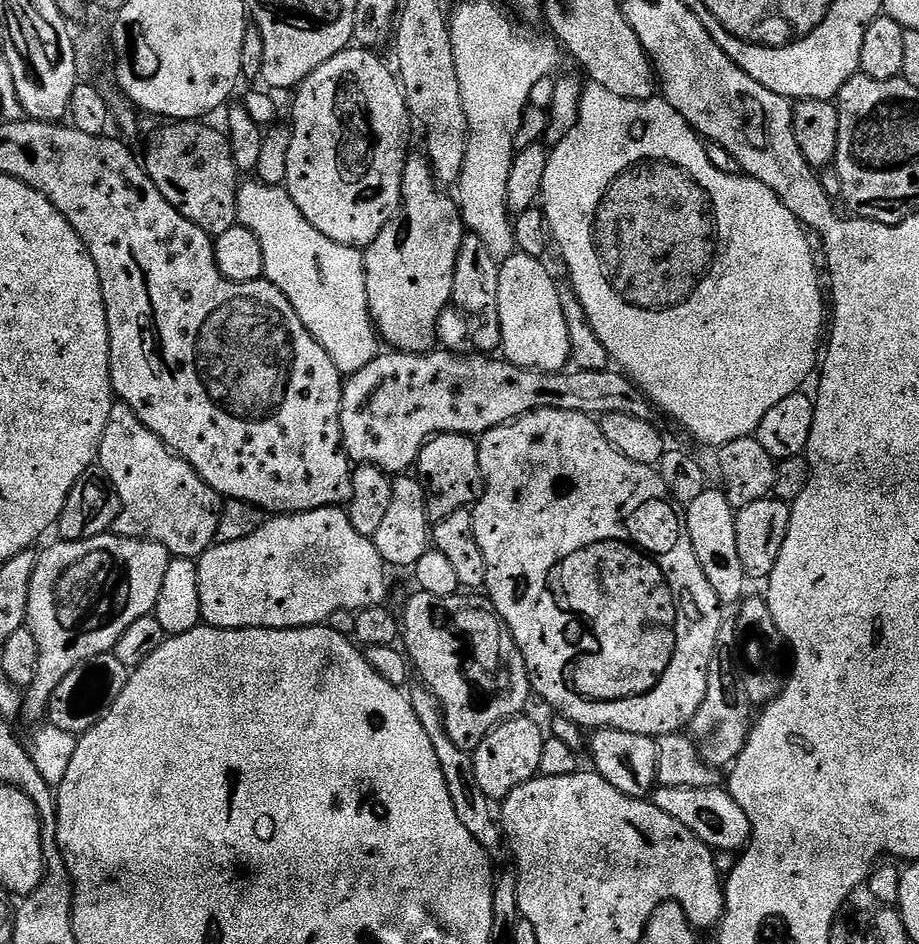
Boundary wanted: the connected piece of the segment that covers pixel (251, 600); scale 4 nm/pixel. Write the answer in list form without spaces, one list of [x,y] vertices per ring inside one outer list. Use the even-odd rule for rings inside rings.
[[[319,508],[309,512],[289,512],[276,514],[262,526],[256,526],[249,537],[225,544],[215,543],[199,556],[198,594],[200,595],[200,614],[203,623],[210,628],[312,628],[316,624],[324,624],[334,614],[334,610],[346,610],[357,613],[362,608],[375,608],[383,605],[388,596],[388,580],[384,577],[386,565],[382,554],[378,554],[375,539],[358,534],[350,522],[347,511],[339,508]]]

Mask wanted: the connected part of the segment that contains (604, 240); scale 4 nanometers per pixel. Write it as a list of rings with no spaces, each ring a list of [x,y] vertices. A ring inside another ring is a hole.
[[[585,83],[580,94],[580,117],[574,130],[570,130],[570,134],[566,134],[566,138],[562,138],[562,142],[549,151],[542,211],[548,217],[555,247],[557,244],[564,255],[571,288],[585,308],[585,316],[608,352],[611,363],[636,383],[659,411],[661,408],[669,412],[702,443],[723,446],[743,436],[752,436],[762,418],[766,418],[766,414],[770,414],[770,410],[774,410],[782,398],[797,395],[803,389],[800,387],[807,382],[808,375],[817,371],[818,353],[826,332],[826,296],[820,293],[816,260],[808,245],[809,233],[788,205],[780,201],[765,184],[747,174],[731,176],[722,173],[707,158],[705,145],[686,118],[682,118],[682,114],[674,110],[667,100],[627,100],[618,98],[618,94],[610,94],[610,90],[602,86]]]

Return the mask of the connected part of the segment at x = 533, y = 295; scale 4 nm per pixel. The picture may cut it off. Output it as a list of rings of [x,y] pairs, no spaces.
[[[517,251],[500,265],[498,306],[503,359],[535,372],[559,372],[571,361],[570,334],[559,301],[558,280],[548,273],[543,259]]]

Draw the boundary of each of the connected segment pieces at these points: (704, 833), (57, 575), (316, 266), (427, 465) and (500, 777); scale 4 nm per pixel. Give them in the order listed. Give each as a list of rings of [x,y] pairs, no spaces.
[[[657,787],[650,797],[652,803],[662,810],[662,814],[670,814],[670,818],[682,822],[697,836],[703,844],[720,852],[739,853],[748,847],[752,839],[750,818],[746,818],[746,810],[734,802],[734,798],[723,787],[711,788],[661,788]]]
[[[105,534],[89,540],[60,540],[36,557],[34,578],[30,582],[30,602],[26,626],[38,642],[38,674],[22,696],[22,712],[36,720],[45,715],[48,703],[58,690],[58,682],[82,662],[112,652],[126,626],[156,611],[158,594],[162,594],[162,578],[166,578],[169,555],[161,544],[149,540],[131,540],[125,536]]]
[[[255,178],[239,185],[236,189],[236,219],[254,238],[258,238],[262,246],[264,259],[264,279],[269,280],[294,306],[298,318],[302,318],[302,326],[310,330],[310,334],[330,354],[330,362],[340,372],[341,377],[353,376],[362,366],[370,366],[376,356],[381,355],[382,341],[372,322],[368,309],[366,294],[366,266],[364,254],[359,248],[351,248],[342,242],[334,242],[334,238],[326,238],[306,218],[302,218],[302,210],[294,206],[294,198],[290,198],[287,187],[274,184],[261,184]]]
[[[444,433],[432,437],[420,451],[416,472],[424,487],[427,516],[431,523],[475,505],[483,492],[479,445],[473,437]]]
[[[528,714],[503,720],[472,753],[474,770],[478,774],[478,786],[493,802],[502,802],[520,784],[535,780],[542,762],[542,746],[546,739],[545,729],[539,728]]]

